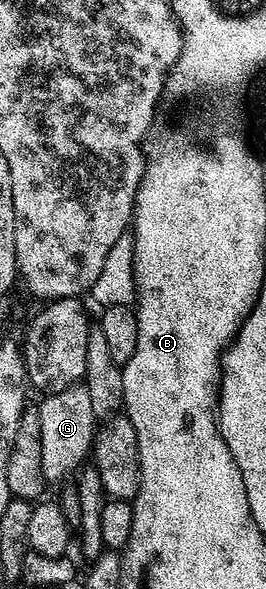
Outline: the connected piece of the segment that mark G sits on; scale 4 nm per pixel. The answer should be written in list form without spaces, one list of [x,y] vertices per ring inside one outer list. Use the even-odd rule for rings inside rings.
[[[84,385],[66,387],[55,395],[47,395],[36,407],[40,417],[40,457],[44,465],[47,484],[61,484],[75,474],[87,462],[94,446],[96,417],[92,413],[92,397]]]

